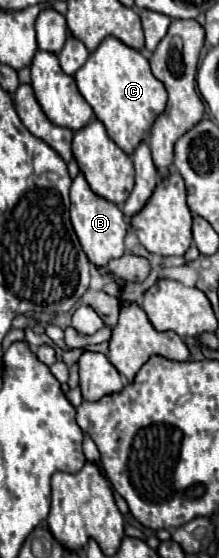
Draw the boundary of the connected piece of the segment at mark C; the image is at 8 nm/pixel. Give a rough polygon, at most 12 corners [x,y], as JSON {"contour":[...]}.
{"contour":[[107,37],[75,83],[127,155],[167,91],[147,57]]}

